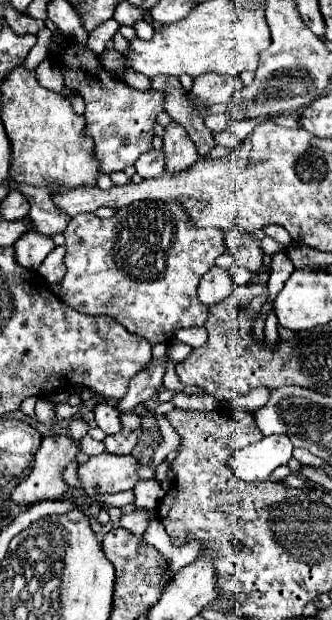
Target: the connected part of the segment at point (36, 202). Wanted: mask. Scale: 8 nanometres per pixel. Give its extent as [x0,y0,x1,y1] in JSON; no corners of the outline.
[21,186,71,236]

